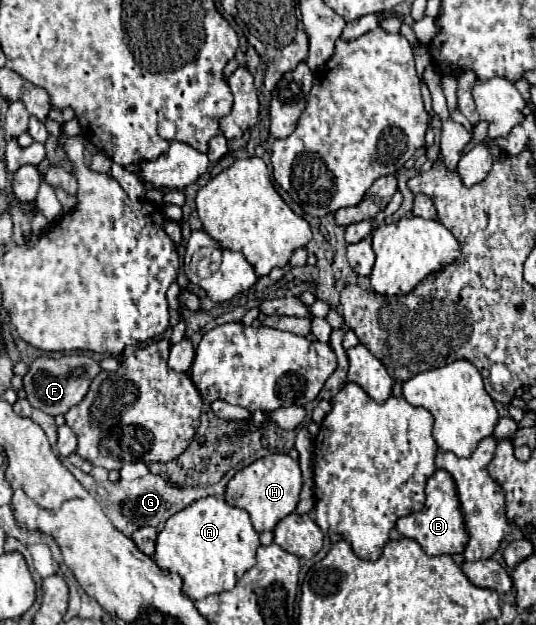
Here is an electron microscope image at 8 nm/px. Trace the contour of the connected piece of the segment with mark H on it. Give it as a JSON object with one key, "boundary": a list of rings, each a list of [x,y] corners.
{"boundary":[[[269,454],[265,458],[255,460],[247,468],[239,470],[229,480],[225,488],[225,502],[229,506],[243,508],[249,514],[255,532],[261,534],[265,530],[273,530],[281,518],[295,512],[301,486],[303,486],[303,476],[299,470],[299,462],[293,460],[289,454]]]}

